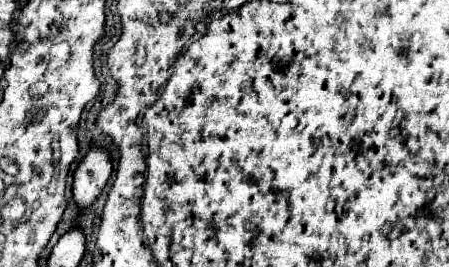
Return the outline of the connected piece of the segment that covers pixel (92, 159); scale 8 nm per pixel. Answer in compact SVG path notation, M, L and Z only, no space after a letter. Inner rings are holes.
M91 147L79 163L73 179L73 199L81 211L87 211L101 195L107 179L111 177L111 159L107 153Z

